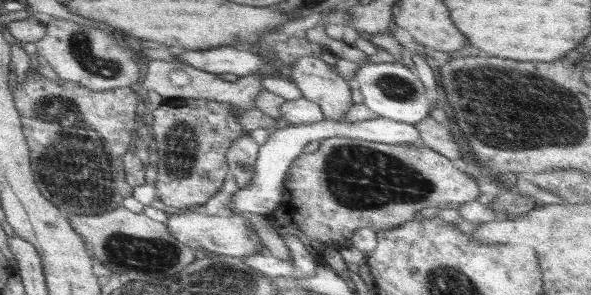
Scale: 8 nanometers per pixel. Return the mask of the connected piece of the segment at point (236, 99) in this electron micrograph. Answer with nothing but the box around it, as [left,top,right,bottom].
[140,60,263,110]

